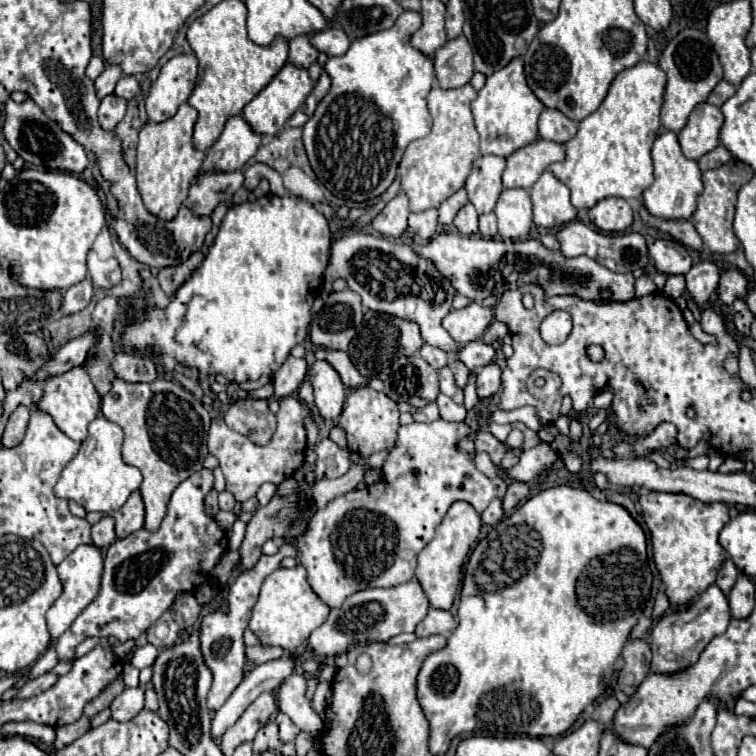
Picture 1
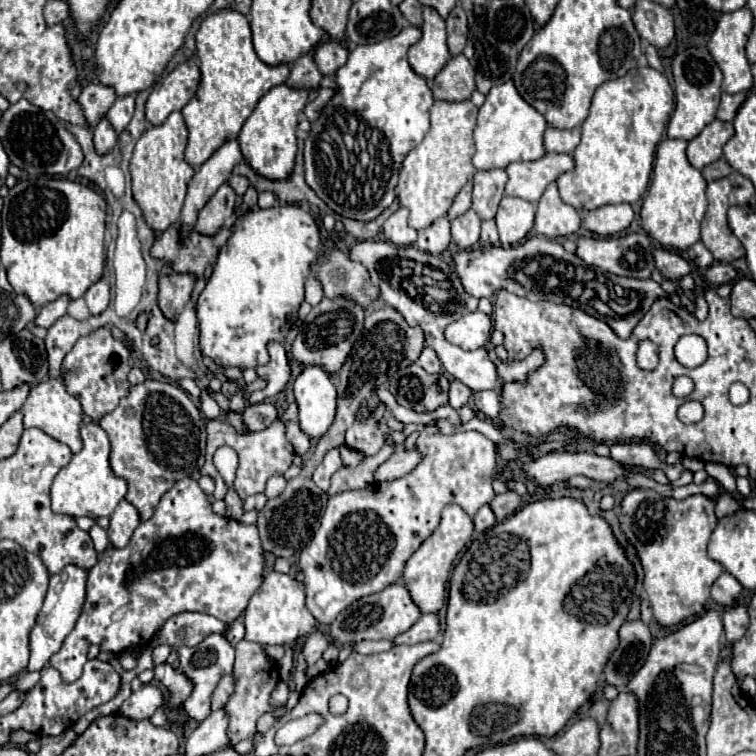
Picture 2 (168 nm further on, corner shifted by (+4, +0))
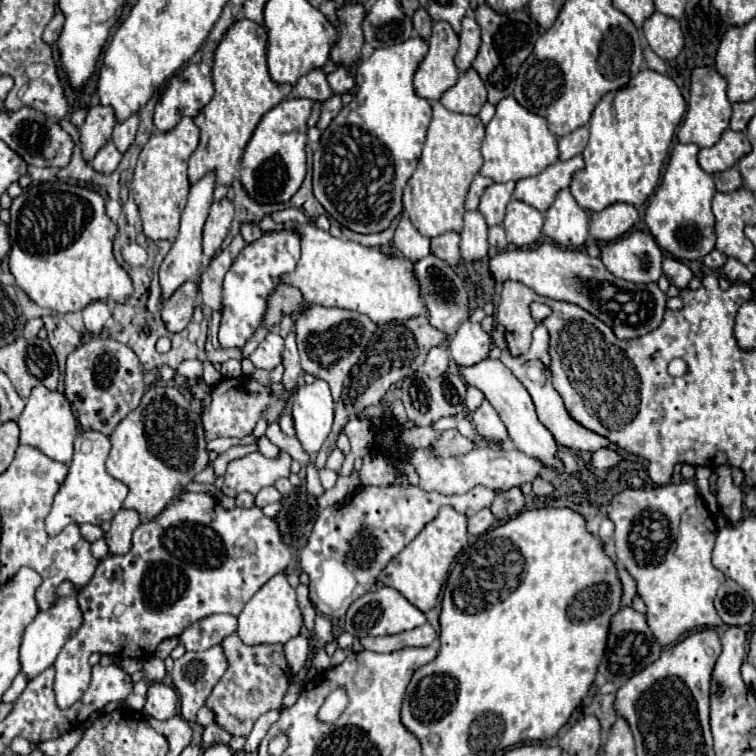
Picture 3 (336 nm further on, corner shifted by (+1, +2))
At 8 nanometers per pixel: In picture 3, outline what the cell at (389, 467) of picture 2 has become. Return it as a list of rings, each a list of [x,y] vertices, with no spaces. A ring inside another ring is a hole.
[[[457,429],[443,431],[441,439],[433,443],[435,453],[441,457],[451,457],[451,455],[465,455],[471,451],[471,441],[463,437]]]

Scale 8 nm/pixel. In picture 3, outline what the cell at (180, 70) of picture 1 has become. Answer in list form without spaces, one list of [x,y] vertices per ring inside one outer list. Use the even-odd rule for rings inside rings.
[[[207,63],[189,65],[169,79],[167,91],[155,107],[155,127],[169,131],[185,117],[197,117],[213,97],[211,67]]]

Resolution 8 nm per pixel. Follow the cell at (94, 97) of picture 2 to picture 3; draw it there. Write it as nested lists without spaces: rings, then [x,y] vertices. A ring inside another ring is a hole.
[[[95,105],[87,111],[85,125],[81,127],[81,151],[87,163],[93,161],[97,151],[111,141],[111,131],[115,125],[115,113],[111,107]]]

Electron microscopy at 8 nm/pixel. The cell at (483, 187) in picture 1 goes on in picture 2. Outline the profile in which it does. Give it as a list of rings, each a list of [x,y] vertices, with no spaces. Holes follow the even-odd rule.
[[[490,169],[490,171],[476,171],[472,183],[474,183],[474,195],[472,195],[472,209],[478,213],[480,219],[494,219],[498,211],[498,203],[504,195],[504,183],[506,183],[506,171],[504,169]]]

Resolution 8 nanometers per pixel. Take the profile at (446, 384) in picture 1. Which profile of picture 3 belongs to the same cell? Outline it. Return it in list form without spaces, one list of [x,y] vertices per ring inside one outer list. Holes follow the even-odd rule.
[[[469,387],[467,389],[467,399],[465,399],[467,409],[473,413],[473,409],[477,409],[481,405],[481,401],[485,401],[485,395],[477,387]]]

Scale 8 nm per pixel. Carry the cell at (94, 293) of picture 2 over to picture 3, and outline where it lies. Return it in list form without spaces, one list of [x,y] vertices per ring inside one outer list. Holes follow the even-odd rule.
[[[95,301],[91,305],[87,305],[83,309],[83,321],[85,321],[85,329],[91,337],[99,337],[103,327],[105,327],[105,321],[109,319],[111,311],[109,311],[109,305],[103,303],[103,301]]]

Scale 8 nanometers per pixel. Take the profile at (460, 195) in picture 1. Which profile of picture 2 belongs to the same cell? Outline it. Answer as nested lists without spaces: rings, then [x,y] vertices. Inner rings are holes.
[[[468,181],[468,183],[460,189],[460,193],[456,195],[452,207],[448,209],[448,219],[454,221],[458,215],[466,213],[466,211],[470,209],[470,205],[472,205],[472,183]]]

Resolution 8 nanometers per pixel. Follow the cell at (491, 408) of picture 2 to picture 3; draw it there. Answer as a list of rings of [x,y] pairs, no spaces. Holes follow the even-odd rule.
[[[483,401],[483,405],[471,415],[471,421],[481,439],[493,441],[497,445],[507,443],[507,429],[505,429],[499,413],[493,409],[493,405],[489,401]]]

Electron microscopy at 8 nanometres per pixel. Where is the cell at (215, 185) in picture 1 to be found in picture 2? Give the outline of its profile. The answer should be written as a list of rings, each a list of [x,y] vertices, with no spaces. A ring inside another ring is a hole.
[[[224,183],[210,197],[206,207],[202,207],[202,211],[198,213],[194,229],[202,235],[214,235],[226,223],[226,219],[234,215],[234,201],[236,201],[234,189],[230,187],[230,183]]]

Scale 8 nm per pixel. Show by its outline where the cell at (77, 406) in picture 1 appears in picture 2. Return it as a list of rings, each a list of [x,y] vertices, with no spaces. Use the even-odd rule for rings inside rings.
[[[62,377],[58,379],[48,379],[38,383],[36,387],[30,389],[30,395],[22,407],[24,413],[24,427],[38,427],[52,435],[54,439],[66,443],[72,453],[78,453],[82,449],[82,437],[80,437],[80,425],[82,425],[82,405],[78,403],[76,395],[70,395],[66,391],[66,385],[62,383]]]

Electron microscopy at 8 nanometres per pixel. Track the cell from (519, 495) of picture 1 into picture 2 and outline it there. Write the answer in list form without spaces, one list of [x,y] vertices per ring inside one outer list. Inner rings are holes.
[[[508,491],[508,493],[502,493],[502,495],[496,495],[490,503],[494,515],[498,521],[504,521],[506,517],[510,517],[518,507],[522,505],[522,499],[518,493],[514,491]]]

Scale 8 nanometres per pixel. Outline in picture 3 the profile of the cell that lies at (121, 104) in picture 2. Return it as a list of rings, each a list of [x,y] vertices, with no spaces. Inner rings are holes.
[[[131,115],[127,121],[115,125],[115,129],[113,129],[113,143],[115,143],[115,147],[121,153],[125,153],[133,145],[137,127],[139,127],[139,117],[137,115]]]

